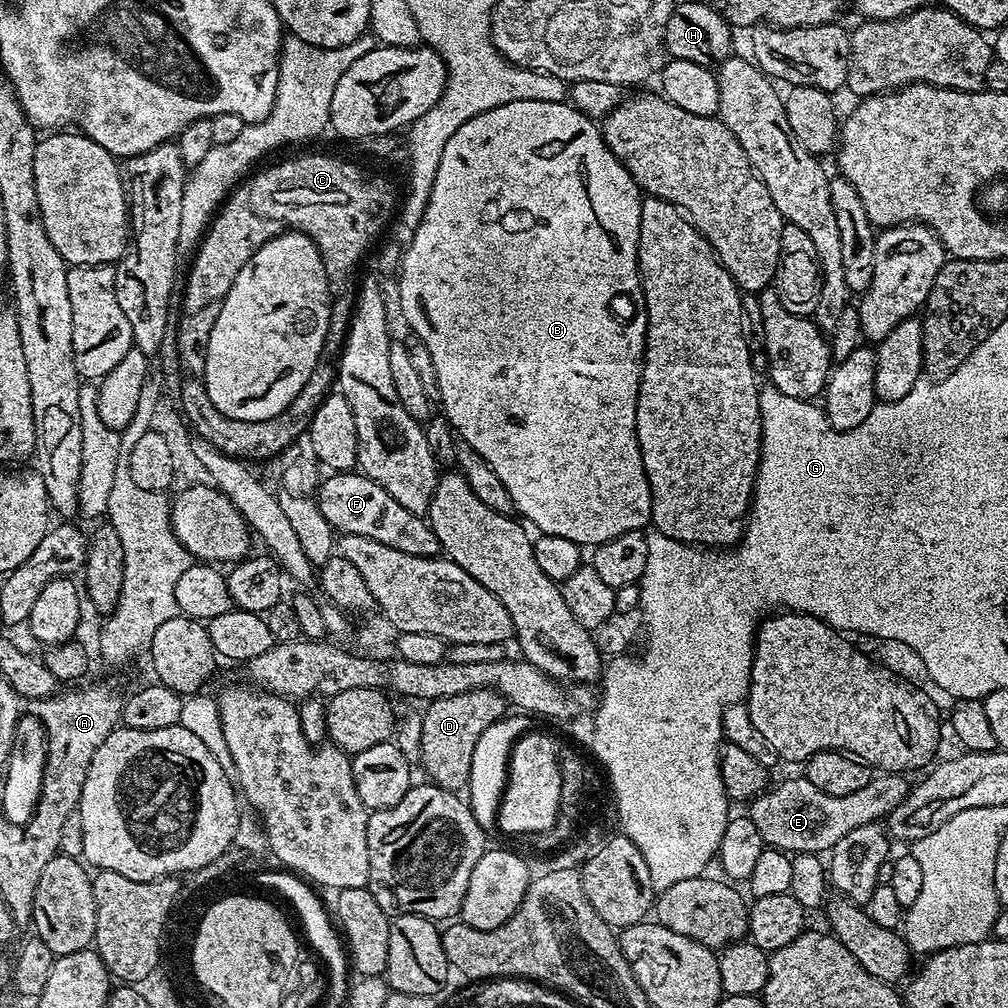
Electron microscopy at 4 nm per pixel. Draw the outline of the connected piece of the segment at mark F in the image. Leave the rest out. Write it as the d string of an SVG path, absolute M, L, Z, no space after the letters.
M359 471L332 472L319 481L318 488L320 510L326 522L337 533L372 536L374 542L382 542L382 546L394 546L394 550L402 550L402 554L441 555L438 534L434 534L427 519L394 502L394 498L390 498L390 494L386 494L386 490L378 486L378 482L374 482Z

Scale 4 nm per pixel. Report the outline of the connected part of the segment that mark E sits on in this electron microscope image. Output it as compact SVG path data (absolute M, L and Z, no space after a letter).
M876 774L870 782L866 782L866 786L862 786L862 790L854 790L854 794L835 796L822 793L808 779L797 776L761 792L751 801L748 815L767 847L789 854L822 854L831 851L840 839L850 834L850 830L887 818L908 797L910 784L904 779L900 774Z

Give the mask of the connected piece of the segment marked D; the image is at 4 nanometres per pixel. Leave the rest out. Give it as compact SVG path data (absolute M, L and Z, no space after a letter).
M492 688L470 690L466 694L454 694L450 698L431 701L423 709L421 756L419 763L429 781L445 788L447 792L459 793L467 789L474 746L482 732L492 723L506 716L506 701Z

